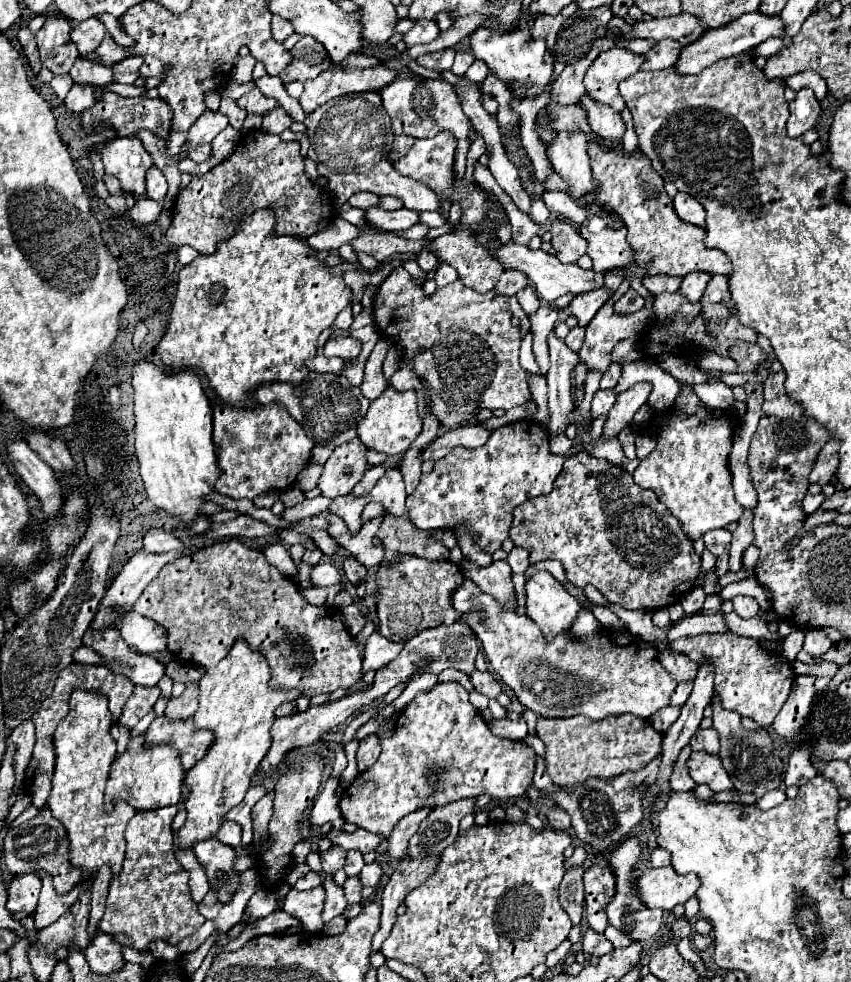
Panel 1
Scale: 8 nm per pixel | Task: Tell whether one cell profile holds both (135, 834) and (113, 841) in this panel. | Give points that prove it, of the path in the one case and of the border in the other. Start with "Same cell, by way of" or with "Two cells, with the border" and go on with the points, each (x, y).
Two cells, with the border (114, 875), (121, 872), (126, 852), (124, 833), (131, 818), (138, 811)

